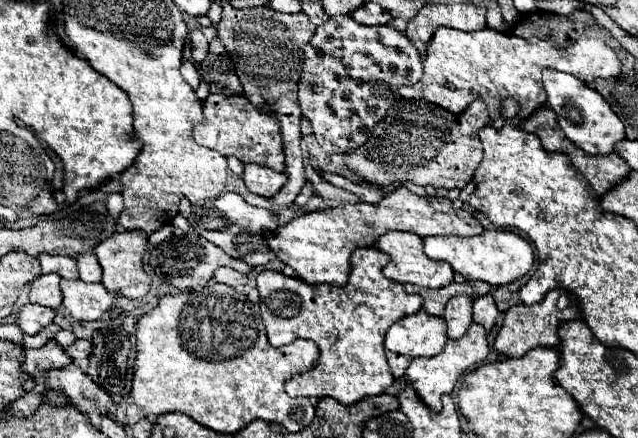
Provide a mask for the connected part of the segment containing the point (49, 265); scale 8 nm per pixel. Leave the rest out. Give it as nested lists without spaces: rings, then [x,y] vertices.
[[[39,255],[37,257],[41,263],[41,271],[43,273],[59,273],[63,279],[77,279],[77,265],[75,259],[67,257],[67,255]]]

